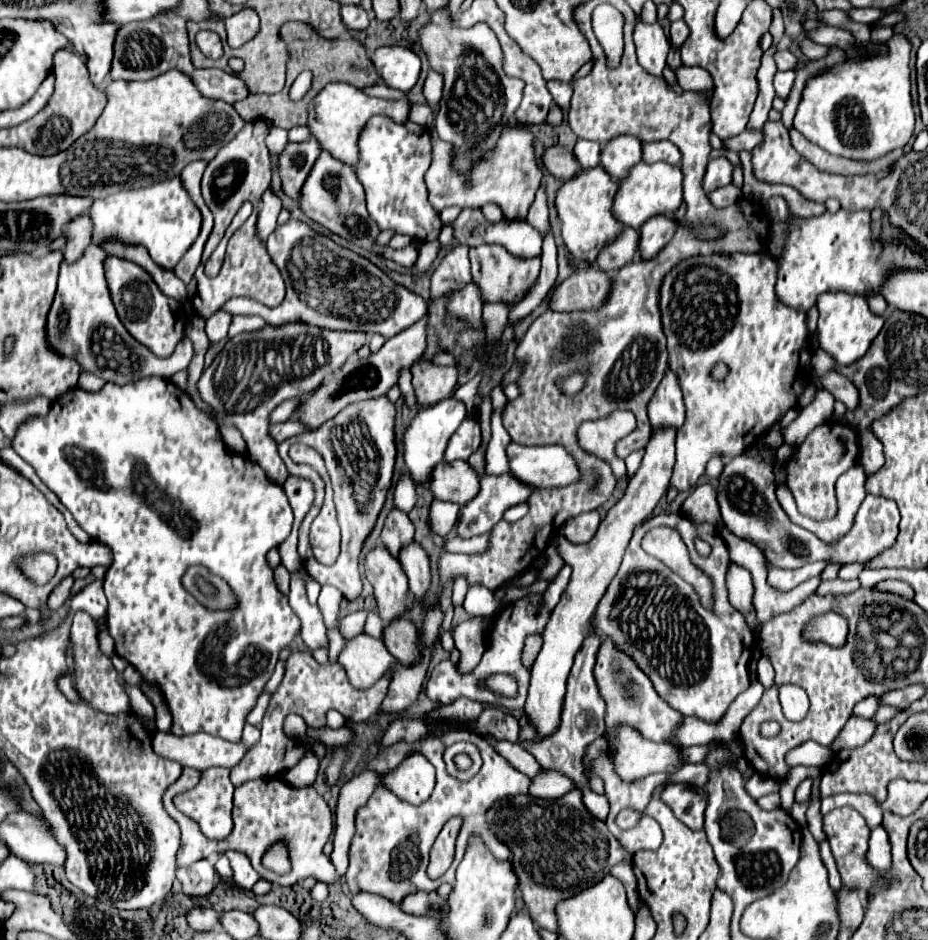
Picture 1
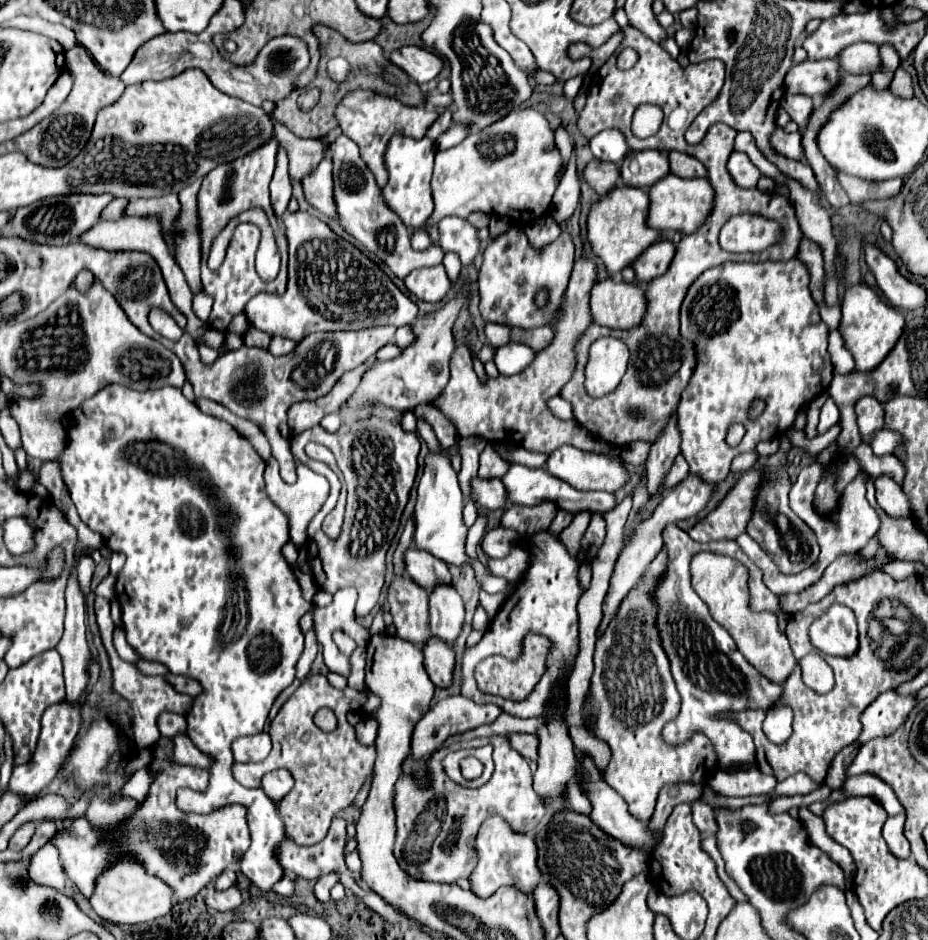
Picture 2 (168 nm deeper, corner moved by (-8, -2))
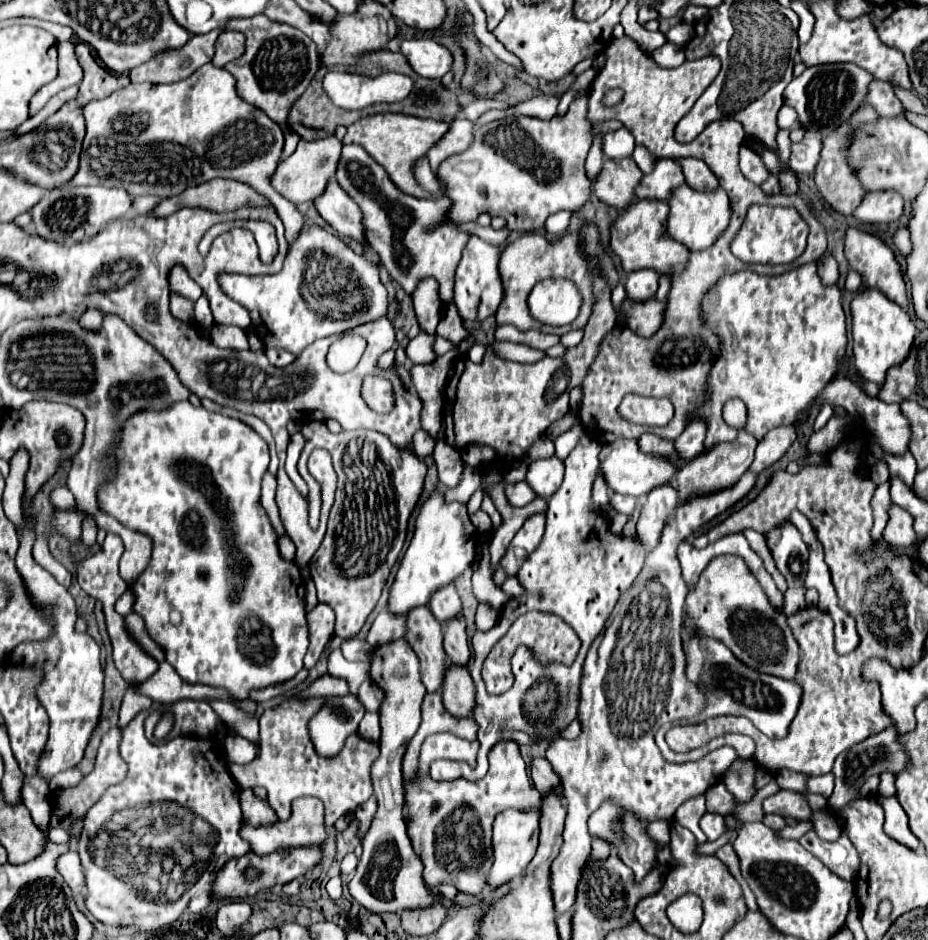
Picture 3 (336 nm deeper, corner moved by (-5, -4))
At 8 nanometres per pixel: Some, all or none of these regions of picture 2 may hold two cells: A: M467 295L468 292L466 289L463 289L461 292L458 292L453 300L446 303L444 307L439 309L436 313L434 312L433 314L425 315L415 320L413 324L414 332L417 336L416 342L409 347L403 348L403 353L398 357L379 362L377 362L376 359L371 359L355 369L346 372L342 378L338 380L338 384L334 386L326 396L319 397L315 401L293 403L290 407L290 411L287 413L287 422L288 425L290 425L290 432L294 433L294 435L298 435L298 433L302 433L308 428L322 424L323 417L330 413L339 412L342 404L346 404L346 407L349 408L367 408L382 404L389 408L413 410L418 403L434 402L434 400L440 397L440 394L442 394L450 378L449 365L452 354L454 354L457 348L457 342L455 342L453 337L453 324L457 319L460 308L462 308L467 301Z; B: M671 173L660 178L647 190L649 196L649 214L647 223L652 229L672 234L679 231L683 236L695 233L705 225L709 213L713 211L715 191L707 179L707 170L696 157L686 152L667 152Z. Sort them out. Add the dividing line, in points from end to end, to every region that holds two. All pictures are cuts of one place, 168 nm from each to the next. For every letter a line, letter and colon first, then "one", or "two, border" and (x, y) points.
A: two, border (376, 361), (360, 377), (360, 382), (345, 401), (346, 403)
B: two, border (671, 172), (677, 176), (706, 178)

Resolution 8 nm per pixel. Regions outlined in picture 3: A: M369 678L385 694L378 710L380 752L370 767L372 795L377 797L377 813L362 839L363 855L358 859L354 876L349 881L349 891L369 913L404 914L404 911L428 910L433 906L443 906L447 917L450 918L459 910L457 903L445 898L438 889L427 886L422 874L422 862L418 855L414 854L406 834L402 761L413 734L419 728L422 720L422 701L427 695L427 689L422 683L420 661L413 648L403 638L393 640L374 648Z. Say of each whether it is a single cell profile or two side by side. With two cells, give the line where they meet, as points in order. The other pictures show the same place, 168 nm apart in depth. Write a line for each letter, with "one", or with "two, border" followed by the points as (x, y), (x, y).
A: one

